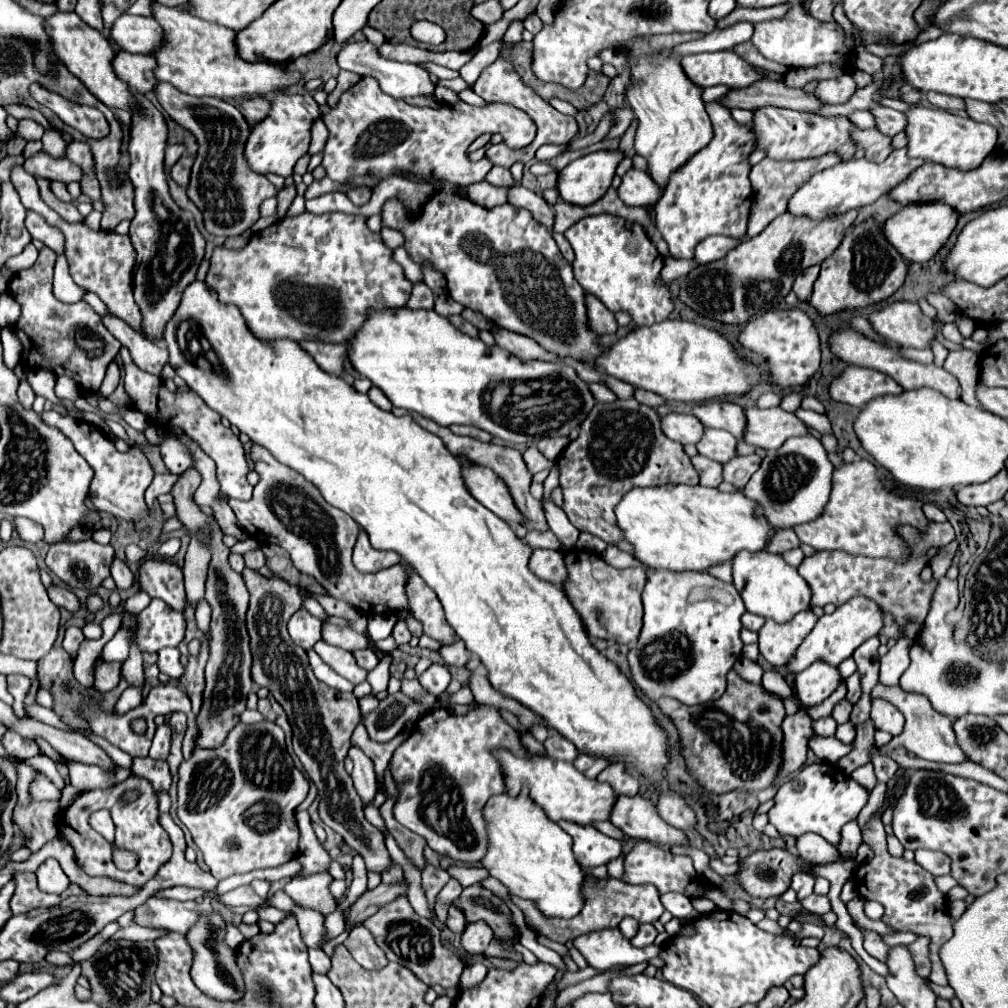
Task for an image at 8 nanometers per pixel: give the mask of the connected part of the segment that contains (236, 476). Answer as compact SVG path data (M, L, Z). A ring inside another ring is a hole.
M122 346L120 348L120 356L124 360L124 370L126 370L124 386L126 386L126 392L130 394L130 398L134 400L132 406L136 410L144 412L158 426L176 426L176 428L182 428L216 462L216 476L221 491L229 498L248 500L252 496L252 486L246 482L248 462L246 462L244 448L242 448L238 436L230 428L226 428L222 424L220 416L216 412L212 412L212 408L208 408L198 394L194 394L194 392L180 392L180 394L174 396L174 392L168 392L164 388L162 378L150 376L146 372L140 372L140 368L136 368L136 364L130 358L128 348Z

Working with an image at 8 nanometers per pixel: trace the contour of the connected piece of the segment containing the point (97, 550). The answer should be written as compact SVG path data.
M94 540L52 544L46 554L46 566L66 584L92 592L110 574L112 558L112 546L102 546Z

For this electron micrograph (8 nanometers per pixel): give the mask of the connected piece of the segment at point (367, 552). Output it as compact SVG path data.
M360 530L356 546L354 546L352 562L360 572L378 572L378 570L384 570L384 568L390 568L390 566L398 564L400 556L392 550L372 548L370 542L368 542L368 534L364 530Z

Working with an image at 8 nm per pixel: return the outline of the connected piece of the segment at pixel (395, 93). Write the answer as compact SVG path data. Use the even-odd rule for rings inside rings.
M348 42L342 46L340 54L338 54L338 64L342 70L350 70L356 72L360 76L372 76L380 82L382 92L386 92L392 98L414 98L414 96L432 96L434 94L434 82L430 80L428 72L422 70L416 64L400 64L400 62L392 62L392 60L384 60L378 56L376 46L370 42Z

